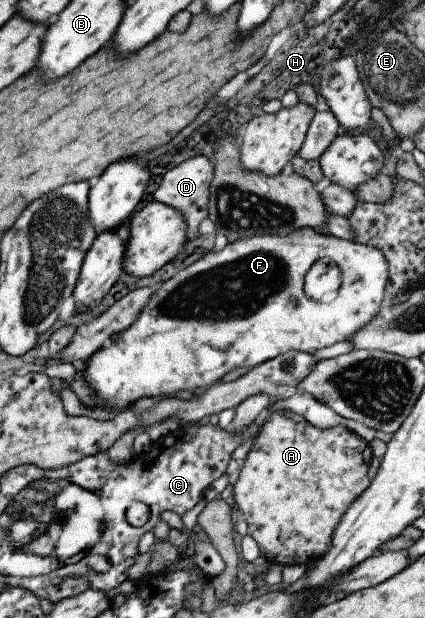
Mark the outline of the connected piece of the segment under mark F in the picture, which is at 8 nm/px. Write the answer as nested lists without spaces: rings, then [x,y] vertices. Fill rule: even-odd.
[[[301,228],[295,230],[292,234],[284,236],[265,233],[263,235],[250,235],[249,237],[238,239],[235,243],[225,244],[225,247],[221,251],[207,252],[202,258],[199,258],[174,276],[161,282],[159,287],[153,292],[150,300],[146,302],[145,307],[142,307],[137,319],[126,330],[119,332],[117,334],[118,337],[113,342],[105,343],[103,347],[99,348],[85,360],[87,365],[81,380],[91,386],[97,397],[103,399],[103,409],[117,413],[127,408],[129,403],[137,401],[139,397],[167,395],[167,393],[175,393],[179,389],[192,391],[195,387],[205,387],[205,385],[210,385],[220,380],[225,373],[232,369],[239,369],[239,367],[254,368],[260,363],[273,359],[275,356],[289,350],[309,354],[321,347],[329,347],[337,343],[337,341],[349,340],[351,336],[360,330],[360,327],[365,326],[371,318],[374,318],[375,314],[378,314],[378,311],[386,302],[384,300],[384,291],[388,282],[387,272],[387,260],[378,249],[371,246],[364,246],[363,244],[355,244],[349,240],[342,240],[329,233],[322,234],[313,228]],[[319,259],[332,261],[338,267],[340,273],[340,286],[337,290],[336,298],[326,304],[309,299],[302,290],[304,275],[311,265],[319,261]]]

